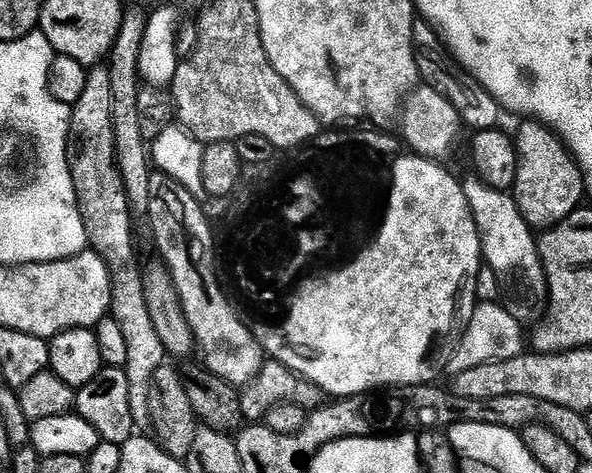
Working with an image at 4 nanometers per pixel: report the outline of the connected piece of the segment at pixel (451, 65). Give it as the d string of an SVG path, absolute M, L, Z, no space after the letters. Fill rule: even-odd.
M426 20L416 21L415 45L415 59L420 79L437 92L441 92L441 96L445 96L445 100L449 100L453 104L464 127L472 126L472 131L478 132L493 130L500 125L501 107L498 100L472 74L468 74L456 62L454 54L447 49L444 39L437 33L436 27Z

